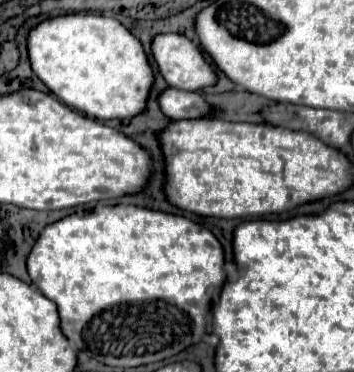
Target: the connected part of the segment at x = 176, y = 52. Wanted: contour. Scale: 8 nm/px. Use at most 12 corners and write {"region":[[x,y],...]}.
{"region":[[177,33],[151,41],[169,87],[197,91],[215,73],[193,41]]}

